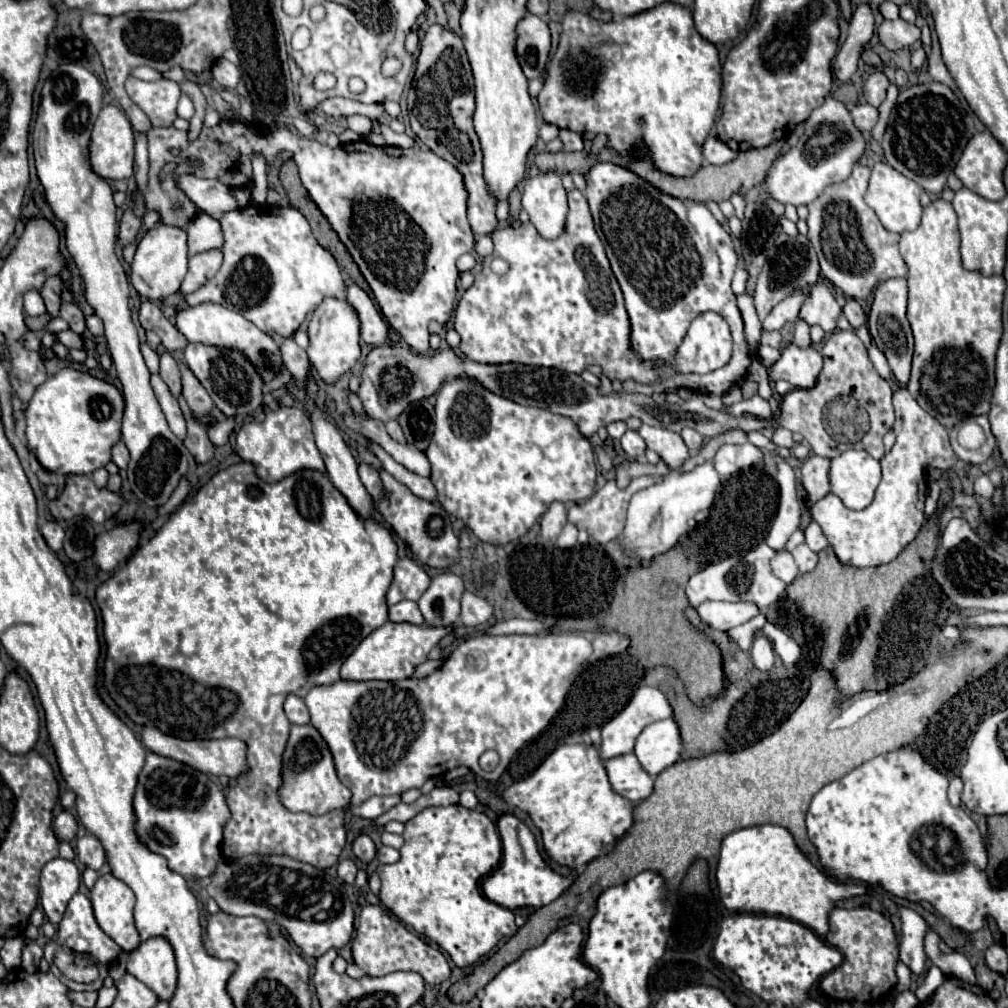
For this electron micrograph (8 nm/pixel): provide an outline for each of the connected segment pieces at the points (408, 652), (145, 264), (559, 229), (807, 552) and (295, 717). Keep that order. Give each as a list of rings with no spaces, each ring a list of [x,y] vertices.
[[[387,621],[369,633],[359,647],[345,659],[341,667],[341,679],[345,681],[399,681],[413,675],[415,667],[421,665],[429,651],[451,631],[451,627],[427,627],[427,625],[411,625],[411,623],[393,623]]]
[[[155,225],[139,241],[135,259],[131,263],[131,285],[135,291],[151,301],[165,299],[179,291],[181,281],[187,273],[187,233],[169,225]]]
[[[539,173],[527,179],[523,191],[523,209],[529,213],[531,223],[545,239],[557,239],[565,231],[567,193],[557,173]]]
[[[803,543],[803,545],[795,547],[795,549],[791,551],[791,555],[793,555],[795,563],[797,563],[799,575],[811,573],[811,571],[815,569],[815,565],[817,565],[817,553],[813,553],[813,551],[807,547],[807,543]]]
[[[289,695],[289,697],[285,699],[283,709],[285,709],[287,719],[289,719],[293,725],[307,725],[307,723],[309,723],[309,711],[307,711],[307,707],[305,707],[305,703],[303,703],[301,697]]]

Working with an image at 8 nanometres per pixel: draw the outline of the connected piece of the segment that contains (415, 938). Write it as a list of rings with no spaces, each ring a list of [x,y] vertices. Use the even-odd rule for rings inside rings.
[[[367,905],[359,917],[359,929],[353,939],[353,961],[371,977],[383,977],[393,971],[415,971],[427,985],[439,985],[449,977],[449,963],[445,955],[425,943],[419,935],[405,929],[397,919],[389,917],[379,905]]]

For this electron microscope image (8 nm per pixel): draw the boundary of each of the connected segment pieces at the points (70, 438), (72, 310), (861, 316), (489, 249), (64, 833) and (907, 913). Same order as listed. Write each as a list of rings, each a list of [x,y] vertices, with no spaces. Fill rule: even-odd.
[[[61,369],[39,385],[25,411],[27,441],[39,463],[61,475],[89,475],[111,461],[111,447],[121,439],[125,399],[121,391],[89,373]]]
[[[61,303],[61,311],[59,311],[61,319],[65,319],[69,323],[69,327],[75,332],[83,333],[86,329],[85,317],[81,313],[81,309],[75,303]]]
[[[847,299],[847,305],[843,307],[843,313],[845,313],[845,317],[847,317],[847,321],[851,323],[853,329],[859,329],[861,325],[867,323],[867,315],[855,299]]]
[[[483,235],[483,237],[477,237],[475,241],[475,251],[479,257],[487,257],[493,253],[493,241],[489,235]]]
[[[61,811],[53,819],[53,829],[61,841],[71,841],[77,835],[77,819],[69,811]]]
[[[899,907],[899,915],[901,915],[901,941],[899,941],[901,961],[909,965],[909,969],[915,975],[921,975],[925,971],[925,961],[927,961],[923,939],[925,933],[929,931],[929,925],[917,911],[909,907]]]

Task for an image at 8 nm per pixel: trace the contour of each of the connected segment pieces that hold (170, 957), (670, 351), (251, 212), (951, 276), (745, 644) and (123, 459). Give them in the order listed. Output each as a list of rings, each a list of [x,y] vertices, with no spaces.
[[[149,937],[133,949],[127,971],[153,989],[161,1001],[169,1001],[177,989],[175,953],[165,937]]]
[[[597,163],[585,179],[585,197],[591,207],[597,235],[605,245],[611,269],[623,291],[625,309],[631,323],[631,349],[637,357],[661,359],[663,363],[669,363],[677,353],[677,347],[681,345],[693,317],[703,311],[719,313],[729,323],[733,335],[733,357],[727,367],[717,369],[715,373],[679,373],[661,377],[653,385],[627,379],[623,389],[653,395],[655,391],[685,387],[695,393],[701,391],[723,395],[733,385],[739,385],[745,379],[753,357],[743,333],[743,319],[735,293],[731,291],[731,279],[739,261],[731,235],[717,223],[703,203],[673,199],[659,189],[653,189],[647,181],[625,167]]]
[[[241,207],[241,211],[225,213],[219,219],[225,243],[227,243],[227,255],[223,257],[223,265],[217,271],[213,279],[209,279],[199,291],[185,295],[185,301],[189,305],[201,305],[201,303],[219,303],[233,311],[241,311],[245,319],[255,323],[261,331],[275,335],[275,337],[293,337],[293,333],[303,325],[309,313],[321,305],[325,297],[337,297],[345,299],[345,281],[341,275],[341,269],[333,255],[325,251],[317,239],[311,233],[311,227],[307,219],[293,207]]]
[[[935,199],[931,201],[929,207],[923,209],[923,219],[919,227],[915,231],[905,231],[901,235],[899,251],[909,267],[907,319],[911,323],[913,337],[915,337],[913,369],[911,369],[911,381],[907,385],[909,393],[915,397],[921,409],[925,409],[937,421],[941,421],[941,425],[945,425],[947,429],[951,429],[953,425],[957,425],[967,417],[987,415],[991,407],[993,387],[995,387],[995,353],[1003,333],[1001,303],[1003,303],[1005,279],[1001,275],[983,277],[977,271],[965,271],[961,267],[957,215],[953,205],[943,199]]]
[[[757,615],[757,617],[753,617],[753,619],[749,619],[747,623],[743,623],[743,625],[739,625],[739,627],[733,627],[727,635],[729,635],[729,639],[731,639],[739,649],[749,651],[749,645],[753,643],[757,631],[759,631],[763,625],[765,625],[765,615]]]
[[[119,441],[115,447],[113,447],[113,461],[117,463],[119,469],[127,469],[127,463],[129,463],[129,451],[125,447],[123,441]]]

